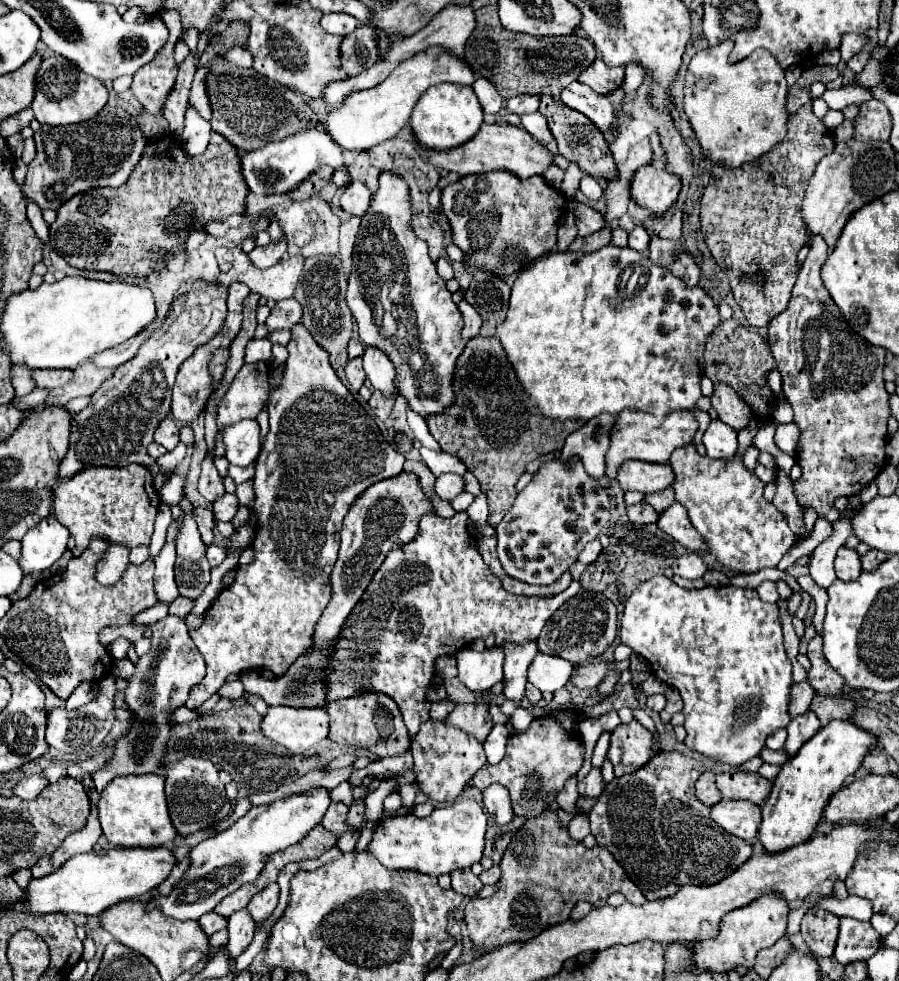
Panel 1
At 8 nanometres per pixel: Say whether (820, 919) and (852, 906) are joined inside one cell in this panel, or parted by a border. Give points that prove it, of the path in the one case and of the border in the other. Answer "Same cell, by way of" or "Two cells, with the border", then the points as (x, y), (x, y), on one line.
Two cells, with the border (816, 906), (822, 908), (823, 910), (829, 910), (830, 912), (832, 912), (832, 914), (839, 916), (841, 919)

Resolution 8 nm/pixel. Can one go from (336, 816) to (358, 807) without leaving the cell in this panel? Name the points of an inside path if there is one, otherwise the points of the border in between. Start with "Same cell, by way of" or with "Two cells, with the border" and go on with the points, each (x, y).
Two cells, with the border (348, 807), (349, 810), (346, 822), (349, 824), (349, 826), (351, 826), (351, 828), (355, 829)

